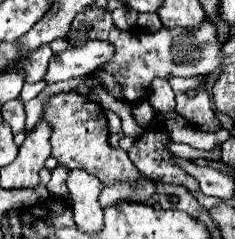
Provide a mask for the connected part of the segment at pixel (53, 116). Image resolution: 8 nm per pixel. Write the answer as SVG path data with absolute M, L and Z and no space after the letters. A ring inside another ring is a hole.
M78 92L56 94L50 98L50 104L44 108L42 118L48 118L48 122L52 122L54 132L52 132L50 144L52 144L52 156L58 160L58 164L68 166L70 170L74 168L86 170L94 174L96 178L100 178L104 186L112 186L116 182L132 184L134 190L128 202L146 202L156 194L156 184L136 170L128 154L124 150L116 150L110 146L108 124L106 124L106 116L100 104L88 100L86 96Z

